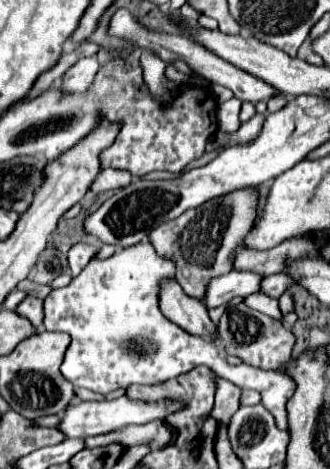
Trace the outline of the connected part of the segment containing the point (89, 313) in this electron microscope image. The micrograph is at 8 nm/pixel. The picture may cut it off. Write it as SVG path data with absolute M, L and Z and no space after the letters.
M138 243L126 249L116 251L108 259L92 259L78 277L70 281L70 285L62 289L54 289L44 299L44 327L48 331L64 331L72 337L72 343L64 355L64 363L60 367L62 375L74 385L84 387L96 393L110 393L120 389L126 389L134 383L138 385L158 385L172 377L178 377L182 373L188 373L190 369L198 365L206 365L214 369L220 377L228 379L242 389L254 389L262 395L262 405L278 419L280 429L286 429L286 413L284 403L292 397L296 383L286 371L260 371L250 365L238 365L232 367L218 355L218 349L212 341L206 341L204 337L190 335L172 321L168 321L160 309L158 309L158 283L164 277L174 277L174 265L170 261L164 261L164 257L158 257L154 247L150 243Z

